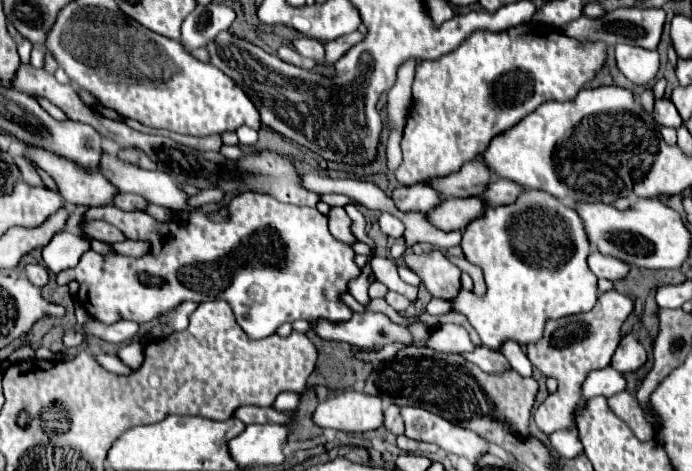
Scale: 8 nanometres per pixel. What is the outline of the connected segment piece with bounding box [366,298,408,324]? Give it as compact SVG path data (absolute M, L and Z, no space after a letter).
M376 298L376 300L372 300L370 304L368 304L368 308L366 310L376 310L376 312L382 312L382 314L386 314L390 320L394 320L394 322L398 322L398 324L406 324L408 320L406 318L402 318L386 300L382 300L382 298Z

